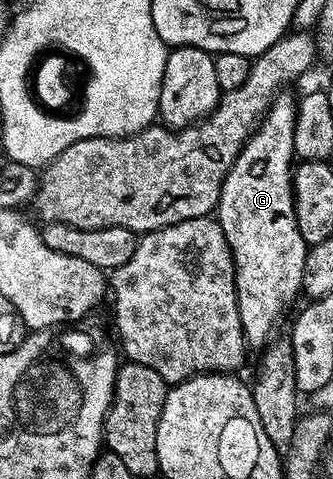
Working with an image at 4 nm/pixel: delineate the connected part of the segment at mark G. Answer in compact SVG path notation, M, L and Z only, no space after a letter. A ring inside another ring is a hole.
M280 93L275 96L271 103L271 108L267 114L262 116L258 127L252 131L251 136L247 138L247 143L239 151L239 156L233 161L233 165L229 169L229 173L223 182L223 188L219 194L219 205L217 208L217 221L221 225L221 229L225 233L225 241L231 250L231 256L235 262L235 288L237 289L237 313L241 317L241 329L243 336L247 338L248 348L262 348L276 334L275 326L279 323L279 318L286 313L291 307L291 302L303 291L303 274L305 273L305 257L307 256L308 243L301 237L301 229L297 229L297 217L295 216L295 194L291 188L291 176L293 174L293 164L296 162L295 145L293 143L293 129L297 121L296 96L287 95L288 93Z

